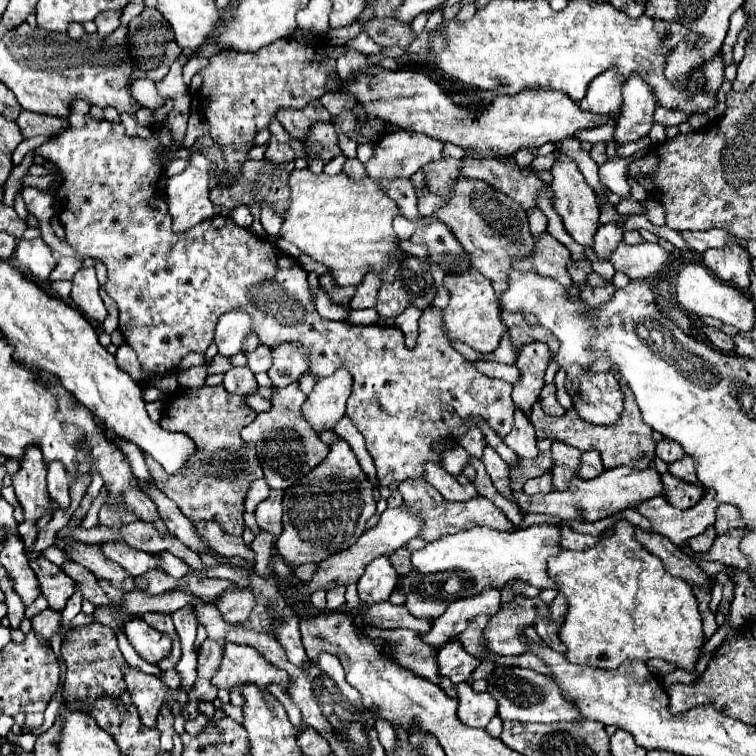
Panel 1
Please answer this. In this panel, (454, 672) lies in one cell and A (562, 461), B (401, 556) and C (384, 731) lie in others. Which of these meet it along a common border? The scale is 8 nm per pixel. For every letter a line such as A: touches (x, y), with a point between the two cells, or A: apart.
A: apart
B: apart
C: apart

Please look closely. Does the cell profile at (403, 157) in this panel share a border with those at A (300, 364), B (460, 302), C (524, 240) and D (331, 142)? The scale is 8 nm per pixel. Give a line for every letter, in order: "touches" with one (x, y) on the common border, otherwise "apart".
A: apart
B: apart
C: apart
D: apart

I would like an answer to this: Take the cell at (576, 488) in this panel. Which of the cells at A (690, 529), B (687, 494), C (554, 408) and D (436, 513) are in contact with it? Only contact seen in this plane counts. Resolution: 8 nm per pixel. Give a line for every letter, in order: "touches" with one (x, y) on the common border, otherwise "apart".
A: touches (649, 498)
B: touches (663, 485)
C: apart
D: touches (544, 514)

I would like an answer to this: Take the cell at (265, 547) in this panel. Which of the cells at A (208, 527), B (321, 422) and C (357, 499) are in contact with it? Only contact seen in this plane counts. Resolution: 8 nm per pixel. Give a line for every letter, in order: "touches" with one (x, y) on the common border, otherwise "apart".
A: touches (253, 551)
B: apart
C: touches (273, 545)

